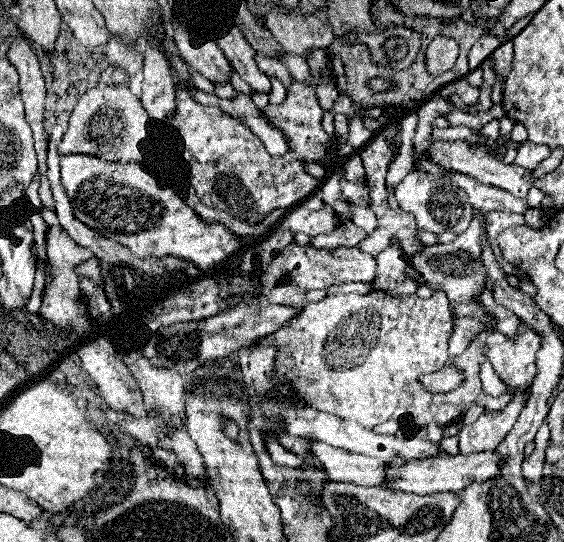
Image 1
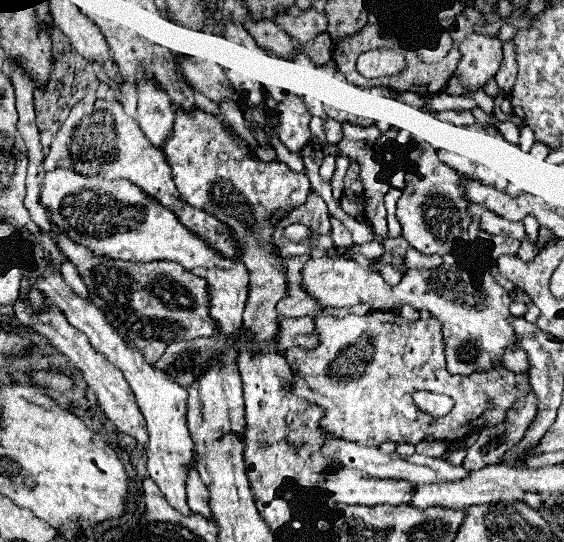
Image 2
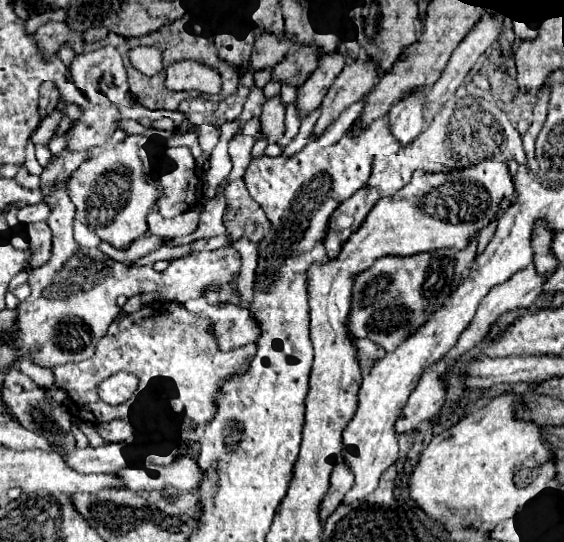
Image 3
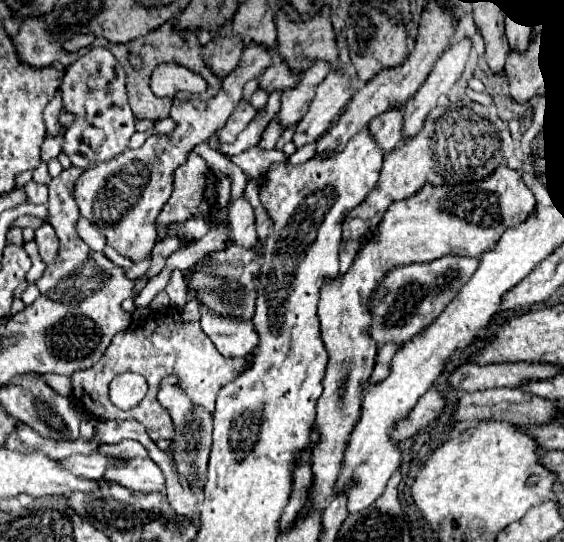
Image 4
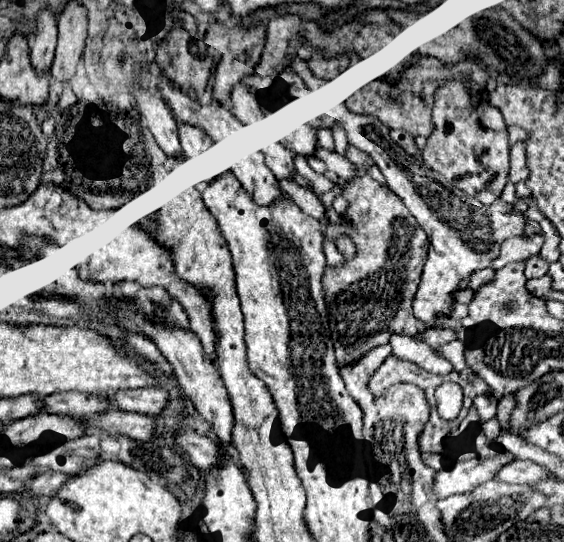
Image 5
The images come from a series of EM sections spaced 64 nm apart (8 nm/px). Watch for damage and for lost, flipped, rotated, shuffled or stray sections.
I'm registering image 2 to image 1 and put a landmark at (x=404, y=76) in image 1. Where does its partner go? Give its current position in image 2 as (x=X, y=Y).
(x=399, y=55)

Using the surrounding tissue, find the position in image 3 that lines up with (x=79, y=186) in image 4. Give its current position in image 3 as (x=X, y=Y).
(x=69, y=184)

